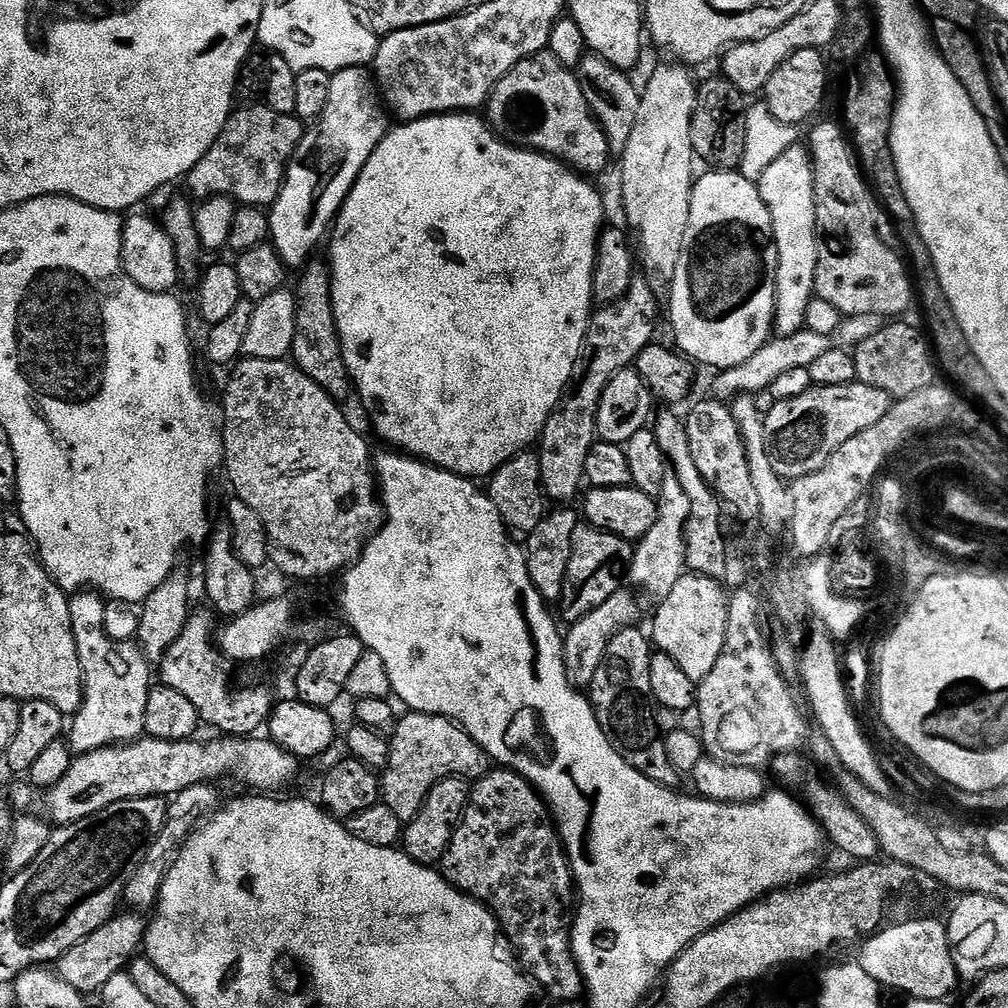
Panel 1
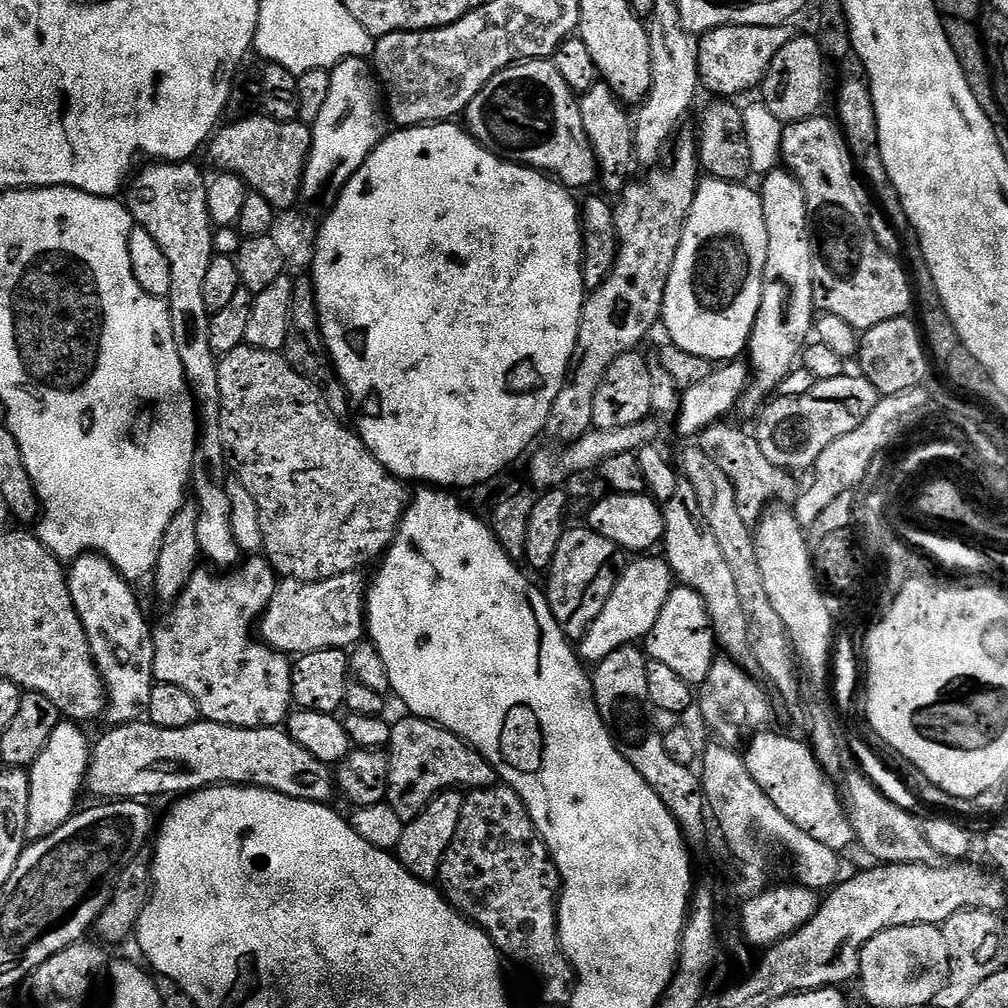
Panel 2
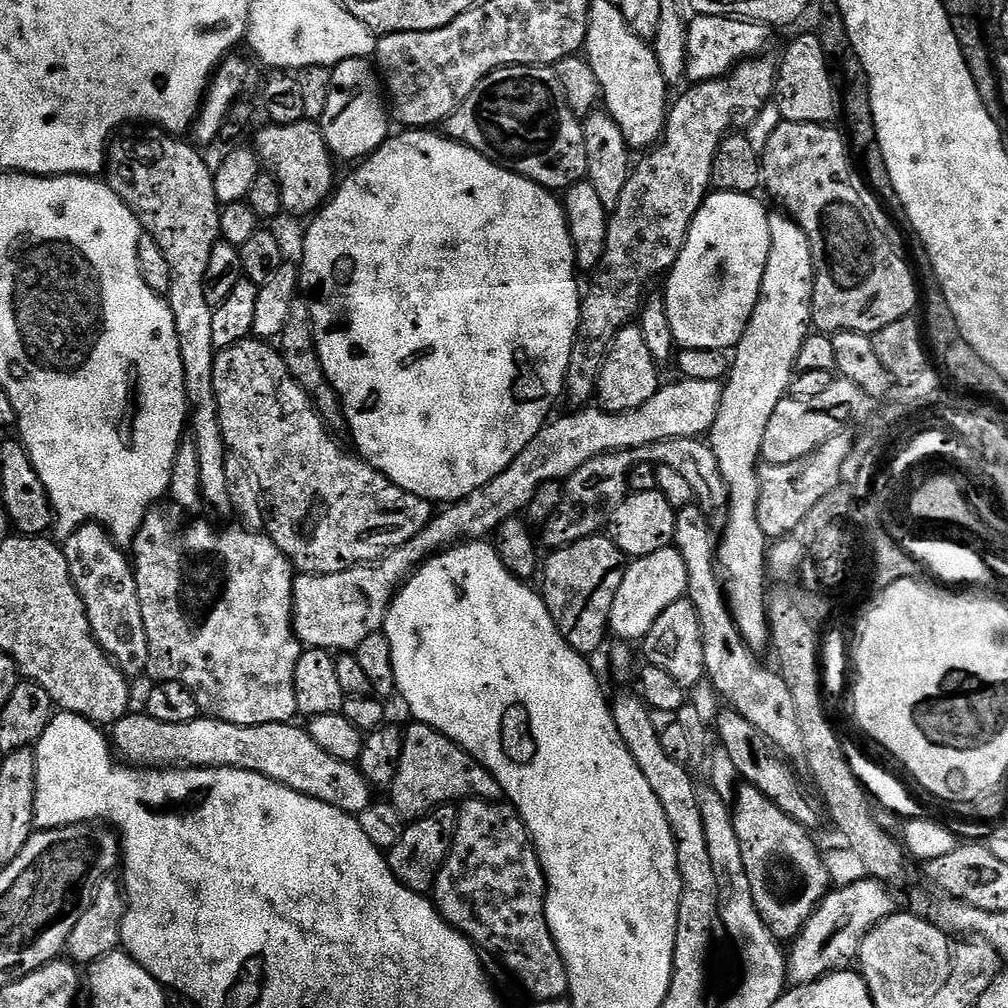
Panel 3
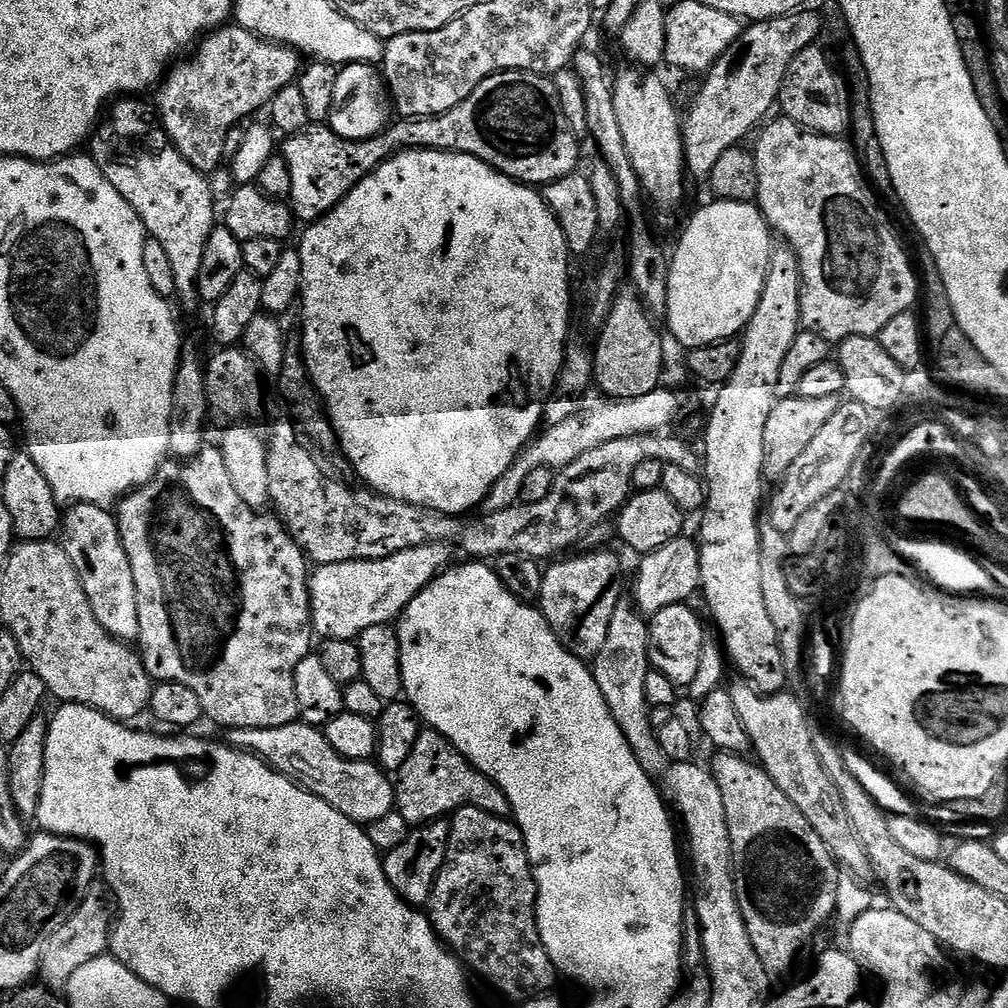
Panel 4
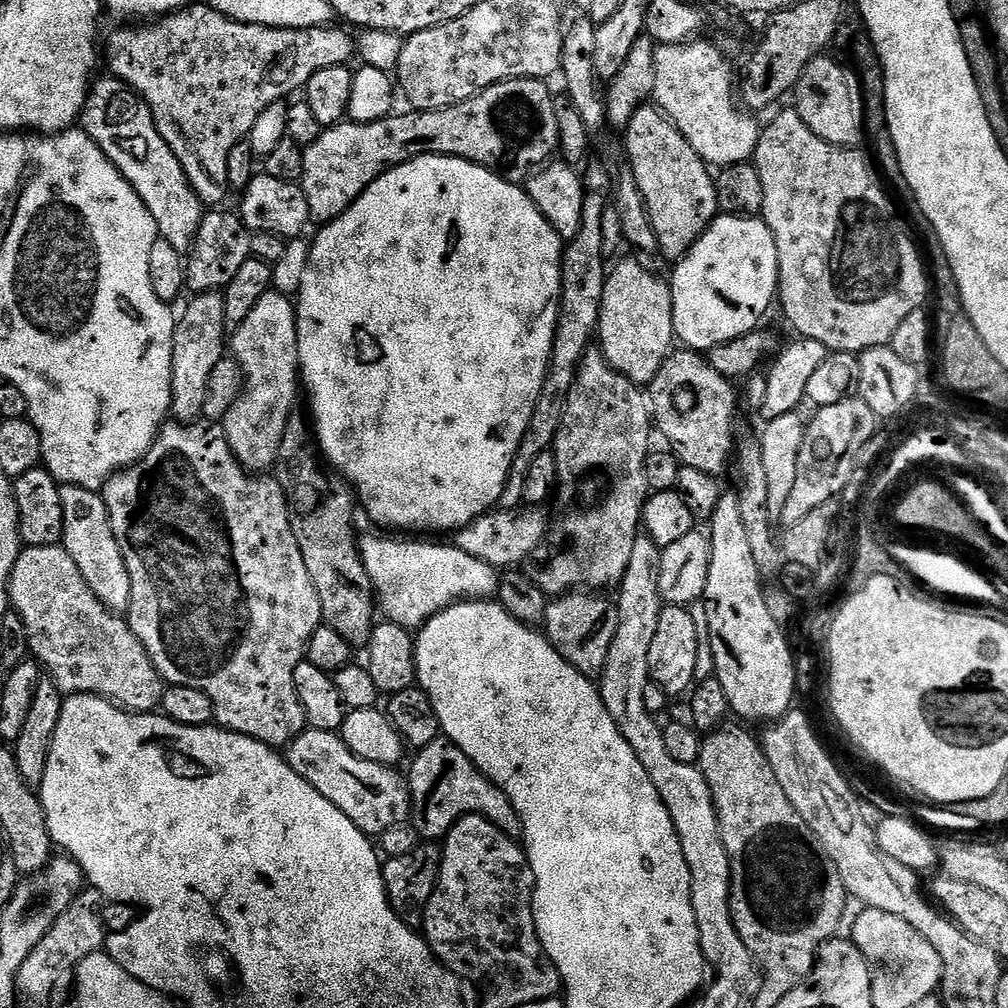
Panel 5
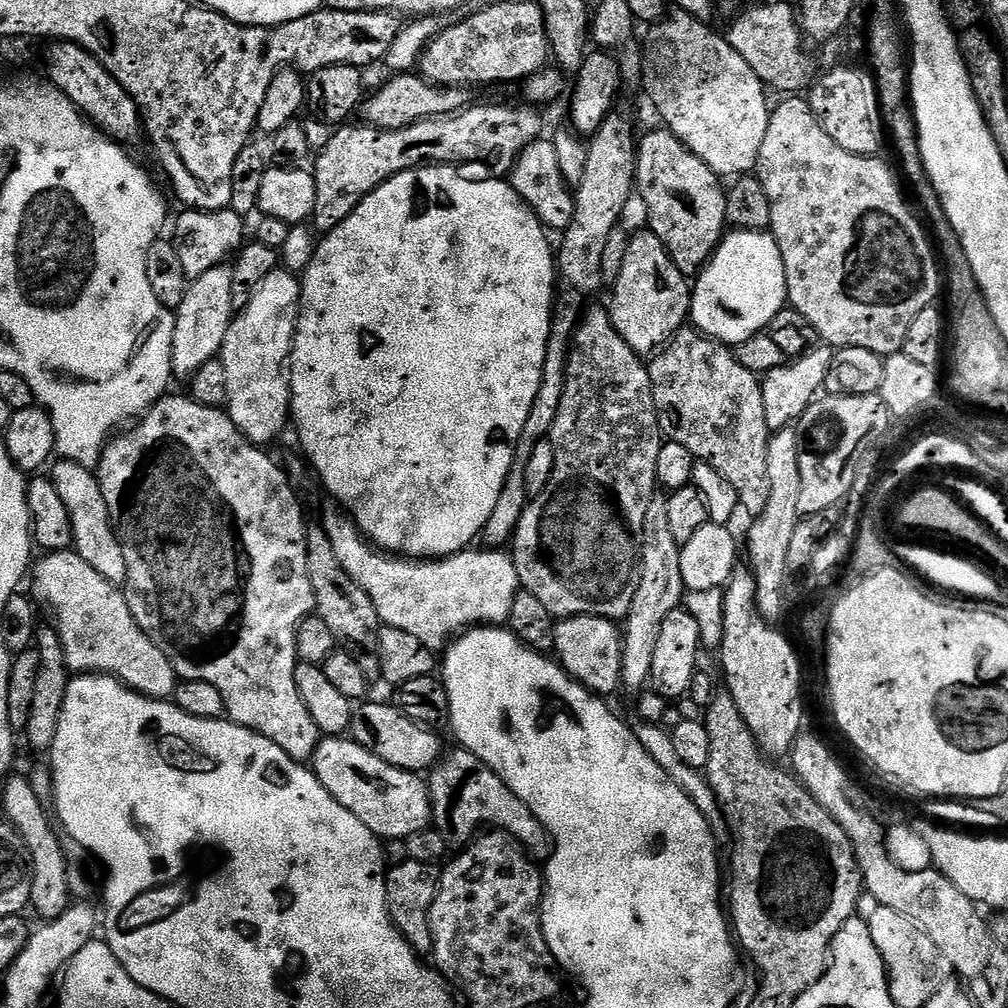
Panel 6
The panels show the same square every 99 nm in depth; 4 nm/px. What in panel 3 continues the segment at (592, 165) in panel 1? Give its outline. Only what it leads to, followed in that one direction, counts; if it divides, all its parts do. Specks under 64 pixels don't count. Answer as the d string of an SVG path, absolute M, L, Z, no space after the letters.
M548 66L494 70L442 124L443 135L549 190L566 190L587 177L581 117L570 110L555 71Z

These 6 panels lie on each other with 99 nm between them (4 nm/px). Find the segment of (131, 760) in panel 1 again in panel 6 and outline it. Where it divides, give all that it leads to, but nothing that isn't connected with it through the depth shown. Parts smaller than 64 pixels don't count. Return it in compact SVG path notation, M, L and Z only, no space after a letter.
M351 738L321 739L310 767L324 789L381 841L403 842L410 834L418 834L418 830L432 824L432 799L428 797L425 777L382 762L375 752L366 750Z

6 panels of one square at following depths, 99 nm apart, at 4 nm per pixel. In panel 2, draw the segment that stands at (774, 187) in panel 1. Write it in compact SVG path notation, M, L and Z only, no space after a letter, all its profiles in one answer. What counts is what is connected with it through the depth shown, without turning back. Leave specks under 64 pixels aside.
M787 170L769 172L761 184L758 195L766 218L768 253L762 306L746 349L752 381L743 399L745 405L757 406L763 405L779 389L782 378L797 367L814 332L814 237L806 194L798 178Z

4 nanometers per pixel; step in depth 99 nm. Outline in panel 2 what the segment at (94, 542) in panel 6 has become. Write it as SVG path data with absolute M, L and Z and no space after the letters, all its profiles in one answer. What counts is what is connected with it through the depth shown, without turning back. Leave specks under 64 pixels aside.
M83 552L71 561L68 589L74 610L86 630L94 662L108 694L109 725L134 724L147 713L154 683L153 629L140 609L133 585L99 552Z

